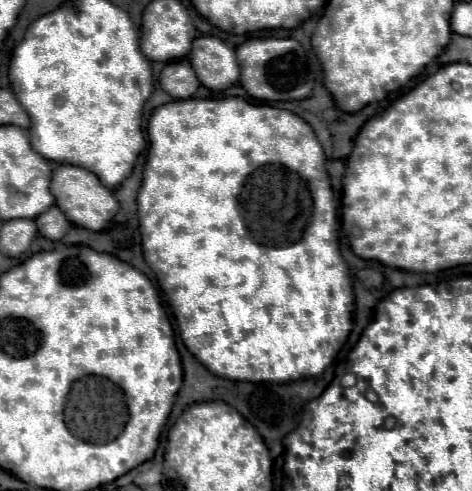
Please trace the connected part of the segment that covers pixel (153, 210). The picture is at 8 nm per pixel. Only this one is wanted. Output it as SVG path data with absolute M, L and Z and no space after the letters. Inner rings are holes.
M239 96L229 98L189 98L157 106L147 122L149 156L143 170L143 184L137 194L137 214L143 256L157 274L157 282L179 324L179 334L187 350L217 376L243 382L289 382L317 377L334 361L353 328L353 288L349 268L341 256L338 242L337 205L325 168L323 148L311 126L289 110L269 104L251 104Z

